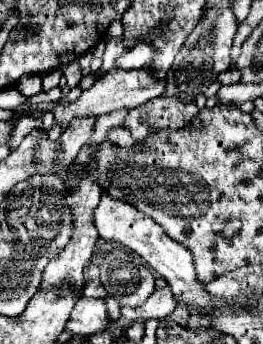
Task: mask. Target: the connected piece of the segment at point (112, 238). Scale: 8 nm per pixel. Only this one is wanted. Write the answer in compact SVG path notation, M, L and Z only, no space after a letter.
M102 194L102 200L98 208L94 210L96 228L100 232L100 238L108 242L118 242L130 250L134 250L140 258L144 258L162 278L166 278L168 286L172 288L178 302L184 304L210 304L210 296L206 296L204 284L198 284L194 276L194 264L190 250L182 248L178 242L170 240L166 232L144 212L138 212L132 204L126 204L122 200L114 200L110 196Z

